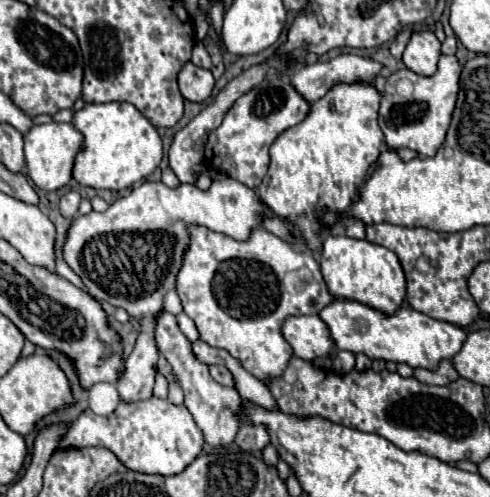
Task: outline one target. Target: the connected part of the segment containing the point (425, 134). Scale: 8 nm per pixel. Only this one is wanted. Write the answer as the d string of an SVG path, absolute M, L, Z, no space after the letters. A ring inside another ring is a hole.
M442 55L438 71L432 77L420 77L410 69L400 69L386 79L378 121L384 131L384 141L392 149L414 149L420 155L434 157L446 139L446 131L452 121L456 97L460 91L462 65L454 55Z

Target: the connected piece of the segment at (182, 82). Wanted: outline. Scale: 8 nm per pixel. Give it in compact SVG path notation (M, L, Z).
M186 63L178 75L180 93L194 103L202 103L210 97L214 89L214 77L208 69L196 67L194 63Z

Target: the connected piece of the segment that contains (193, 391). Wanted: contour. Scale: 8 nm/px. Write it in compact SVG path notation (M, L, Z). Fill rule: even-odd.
M162 309L156 315L156 327L154 327L154 337L156 337L156 345L162 351L162 355L166 357L166 361L174 367L180 387L184 391L184 405L186 409L192 413L196 425L200 427L200 431L204 433L204 439L208 445L218 447L218 445L228 445L234 441L236 431L240 421L244 421L244 407L242 407L242 397L236 389L224 387L220 383L216 383L210 373L208 367L204 363L198 363L190 341L184 337L184 333L178 329L176 325L176 317L172 313L168 313L166 309Z

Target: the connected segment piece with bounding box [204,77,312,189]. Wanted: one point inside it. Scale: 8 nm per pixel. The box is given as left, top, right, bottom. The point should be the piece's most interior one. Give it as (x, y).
(240, 145)

